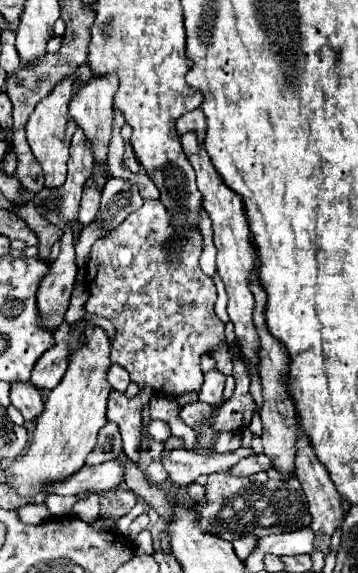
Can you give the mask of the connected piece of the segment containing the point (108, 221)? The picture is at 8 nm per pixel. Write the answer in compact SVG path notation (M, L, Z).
M108 178L104 190L102 190L102 202L96 220L82 228L78 242L76 242L76 256L78 264L86 262L86 256L92 248L92 244L104 236L108 230L114 230L118 224L124 222L128 214L142 208L142 196L138 192L138 186L130 180L122 178Z

